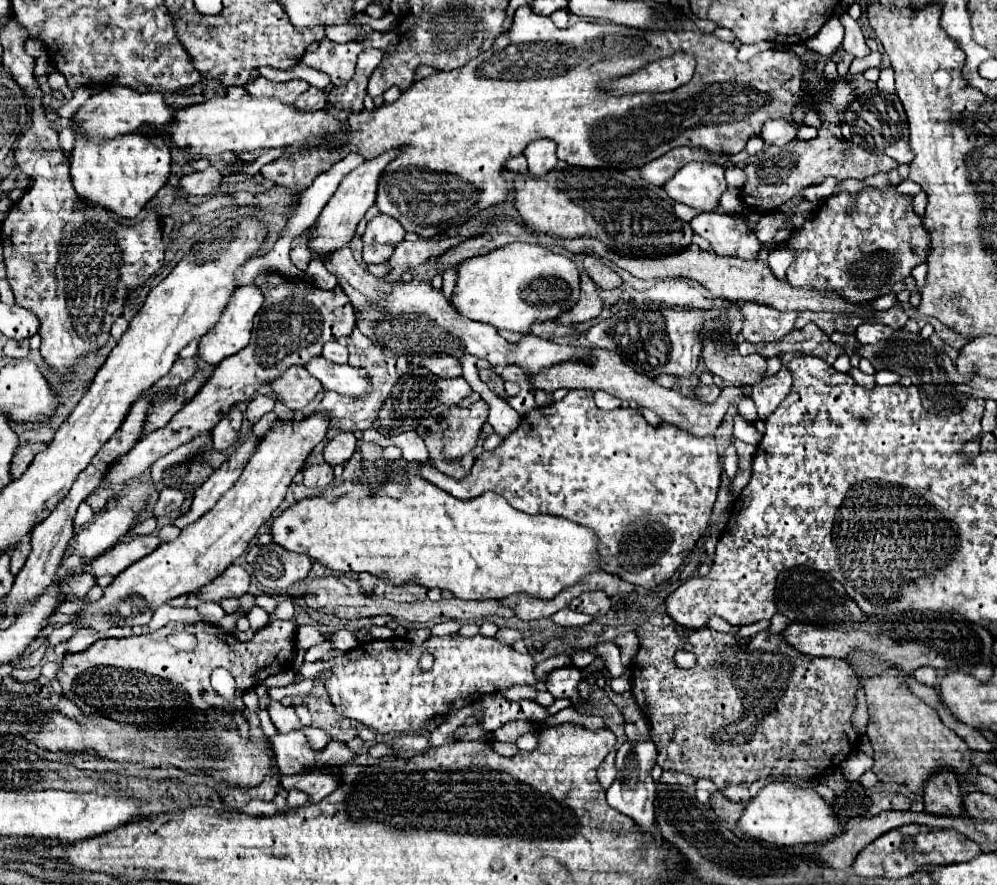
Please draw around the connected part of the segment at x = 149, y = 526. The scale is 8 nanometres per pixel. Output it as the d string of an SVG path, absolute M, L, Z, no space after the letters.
M151 517L134 526L132 532L134 535L148 535L155 530L156 526L157 526L157 519L155 517Z

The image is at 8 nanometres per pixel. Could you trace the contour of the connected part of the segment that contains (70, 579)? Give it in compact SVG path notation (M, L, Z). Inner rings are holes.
M84 573L84 575L68 575L66 579L60 581L62 585L62 595L64 599L72 597L72 599L84 599L84 595L90 591L90 587L94 587L94 575Z

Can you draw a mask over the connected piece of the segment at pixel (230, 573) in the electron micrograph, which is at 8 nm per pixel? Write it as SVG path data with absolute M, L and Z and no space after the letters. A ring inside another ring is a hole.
M230 565L220 577L216 577L200 591L200 597L202 601L214 601L214 603L220 603L222 599L230 597L238 599L248 591L248 585L250 575L246 573L246 569L240 565Z

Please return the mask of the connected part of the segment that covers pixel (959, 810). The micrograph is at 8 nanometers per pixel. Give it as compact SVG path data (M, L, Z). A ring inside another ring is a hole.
M938 771L926 785L924 811L932 815L964 815L960 783L950 771Z

